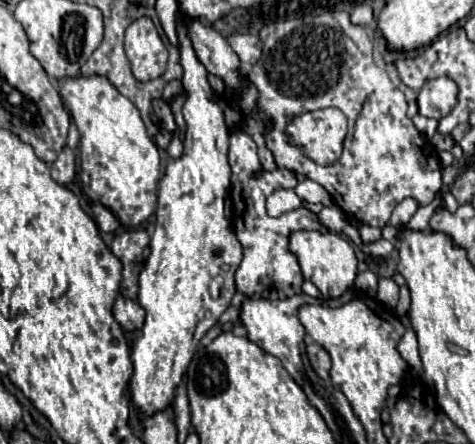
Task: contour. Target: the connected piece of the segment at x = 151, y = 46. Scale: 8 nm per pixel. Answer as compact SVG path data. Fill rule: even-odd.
M136 19L126 29L126 57L132 63L132 73L138 81L150 81L166 71L168 51L152 23L152 19Z

